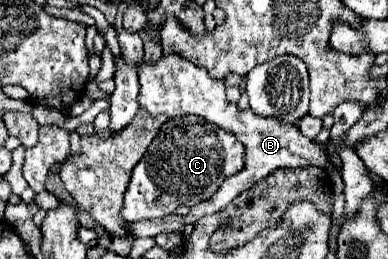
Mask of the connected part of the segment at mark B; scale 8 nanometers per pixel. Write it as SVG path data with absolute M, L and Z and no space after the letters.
M166 54L158 62L146 62L142 58L138 62L138 76L140 76L140 94L138 94L140 108L148 110L152 116L160 116L160 114L164 114L168 118L188 116L188 114L202 116L202 118L218 124L222 130L234 134L238 138L238 142L244 144L244 148L246 148L246 160L244 160L244 170L238 176L224 180L222 186L218 188L218 192L210 200L204 200L204 202L192 206L188 216L182 218L176 214L168 214L164 218L130 224L128 228L132 232L132 238L146 238L146 236L154 238L160 232L182 232L188 224L196 224L200 218L226 208L242 190L254 186L258 180L266 178L268 174L276 172L278 168L306 168L306 166L326 168L330 164L326 150L322 146L318 146L314 140L306 138L296 124L288 124L288 122L276 120L276 118L258 116L252 112L252 108L240 110L234 102L228 102L224 80L212 78L206 68L196 66L194 62L184 60L178 54Z

